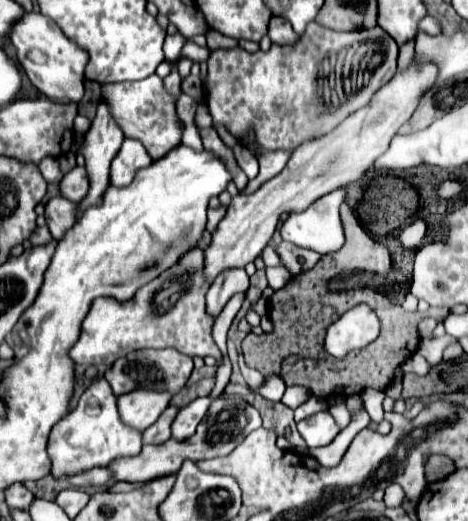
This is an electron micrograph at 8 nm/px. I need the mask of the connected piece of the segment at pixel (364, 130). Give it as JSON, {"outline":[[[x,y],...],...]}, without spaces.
{"outline":[[[413,57],[409,67],[405,71],[399,71],[391,79],[391,83],[383,85],[373,95],[367,107],[349,115],[331,133],[301,143],[291,153],[291,159],[285,169],[267,183],[263,183],[255,193],[235,195],[231,199],[231,205],[227,207],[225,217],[211,233],[211,243],[205,249],[207,281],[213,283],[213,277],[219,271],[225,271],[227,267],[243,267],[251,263],[257,255],[261,255],[265,245],[271,241],[281,213],[305,211],[311,203],[315,203],[329,191],[357,181],[375,163],[375,159],[389,149],[393,135],[399,131],[401,125],[411,119],[421,95],[435,83],[437,75],[439,67],[435,63],[425,63]]]}

